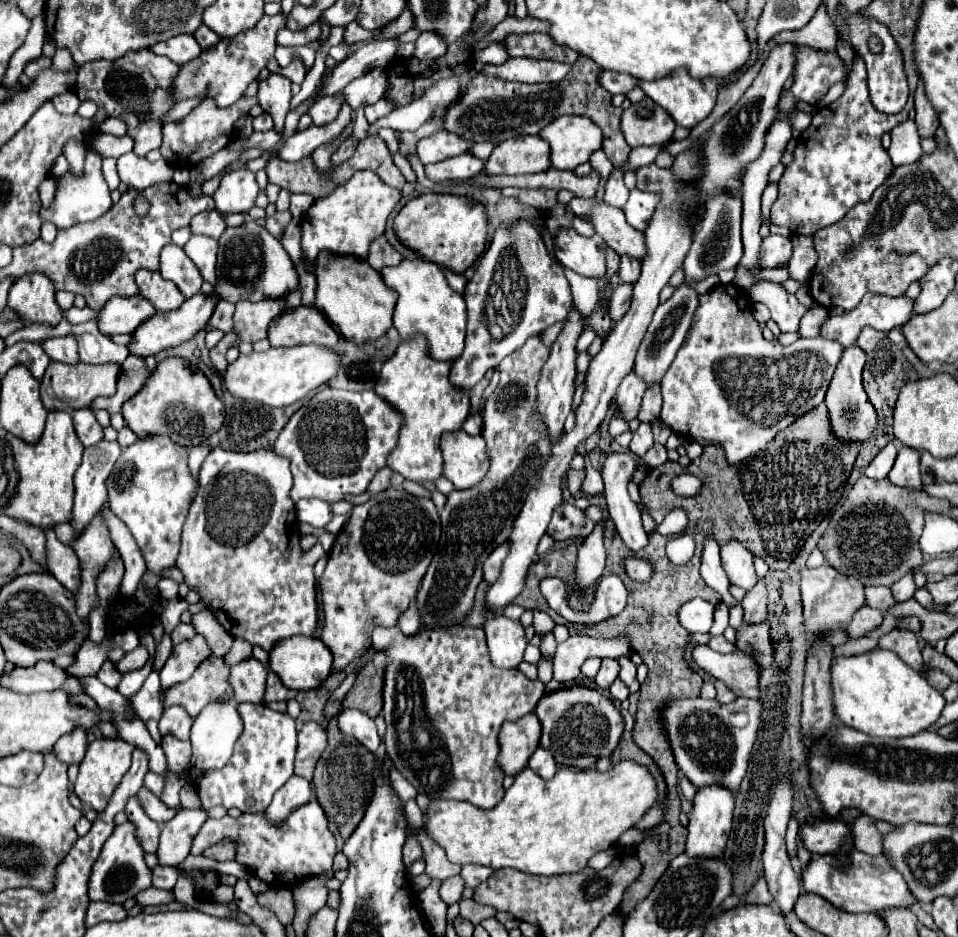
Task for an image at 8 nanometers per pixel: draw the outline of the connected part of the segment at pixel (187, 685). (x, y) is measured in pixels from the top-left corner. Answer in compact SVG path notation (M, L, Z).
M208 657L198 665L188 681L172 685L164 691L164 709L180 705L194 719L208 703L222 703L234 697L228 677L230 665L224 661L224 657Z

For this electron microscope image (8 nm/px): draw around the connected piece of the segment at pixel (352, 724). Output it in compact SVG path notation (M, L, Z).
M346 709L340 715L338 725L340 725L342 733L358 739L366 749L370 749L372 753L376 753L376 749L380 745L380 737L378 737L374 719L370 719L368 715L364 715L358 709Z

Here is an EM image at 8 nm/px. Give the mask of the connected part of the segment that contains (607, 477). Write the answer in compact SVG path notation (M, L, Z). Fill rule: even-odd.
M608 453L604 463L602 463L602 477L604 477L604 495L606 495L606 509L610 519L616 523L616 529L622 537L622 541L626 543L626 547L630 551L640 551L646 543L648 543L648 533L642 527L642 519L640 519L640 511L638 505L630 499L630 495L626 495L626 485L634 473L636 461L630 453Z

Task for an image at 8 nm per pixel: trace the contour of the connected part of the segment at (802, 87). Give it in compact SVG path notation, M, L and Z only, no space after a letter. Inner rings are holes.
M796 45L794 83L786 95L782 95L782 111L792 111L798 99L808 103L820 101L828 89L842 81L846 75L846 63L836 51L820 51L810 45Z

